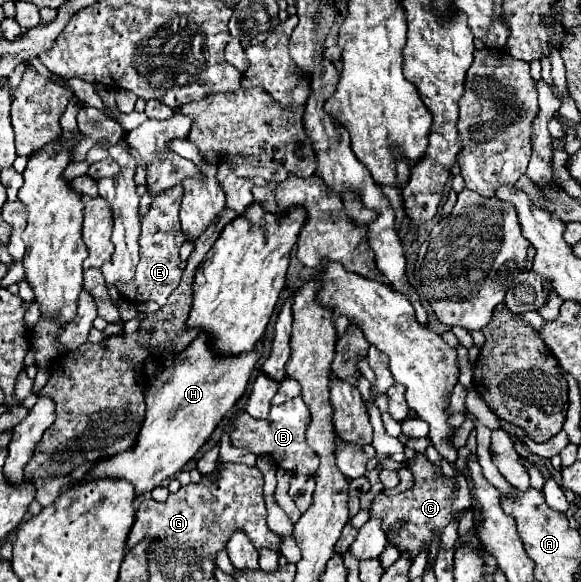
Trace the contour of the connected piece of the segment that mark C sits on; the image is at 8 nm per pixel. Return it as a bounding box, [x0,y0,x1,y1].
[370,454,456,560]

